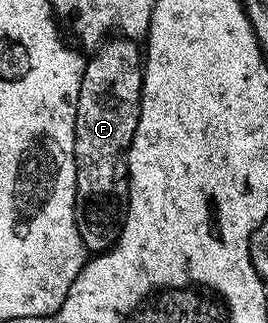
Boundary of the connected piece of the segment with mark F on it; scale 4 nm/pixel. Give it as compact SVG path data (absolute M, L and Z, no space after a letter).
M120 34L114 35L112 38L106 39L104 42L96 45L97 52L91 55L85 61L85 69L81 75L81 85L79 86L79 98L77 99L77 121L75 122L75 170L77 171L77 185L75 186L75 222L79 234L83 238L86 249L90 253L100 254L107 251L117 243L117 236L121 233L123 223L123 213L125 205L129 202L129 147L133 141L133 135L137 129L139 122L139 114L141 113L141 74L143 71L143 52L139 47L138 41L128 39Z

